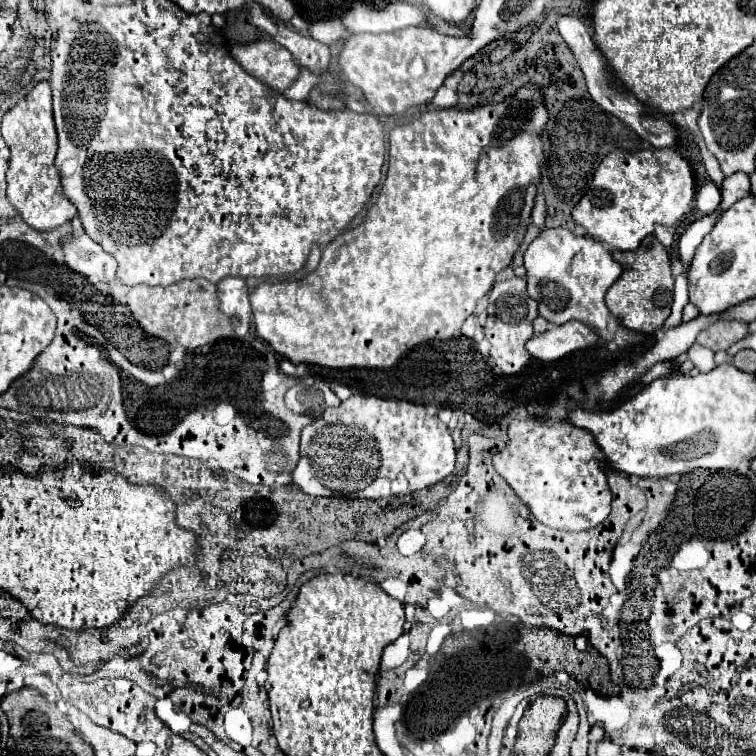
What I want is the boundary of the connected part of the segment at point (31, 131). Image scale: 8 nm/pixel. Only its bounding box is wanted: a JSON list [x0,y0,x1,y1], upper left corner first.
[2,81,78,231]

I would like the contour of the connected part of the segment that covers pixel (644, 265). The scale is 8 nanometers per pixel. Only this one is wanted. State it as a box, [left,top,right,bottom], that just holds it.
[606,237,674,333]

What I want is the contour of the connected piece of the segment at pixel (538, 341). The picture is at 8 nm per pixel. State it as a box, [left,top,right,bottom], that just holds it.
[526,321,598,361]

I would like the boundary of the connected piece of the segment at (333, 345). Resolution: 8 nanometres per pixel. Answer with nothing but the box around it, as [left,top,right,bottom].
[250,85,548,369]

